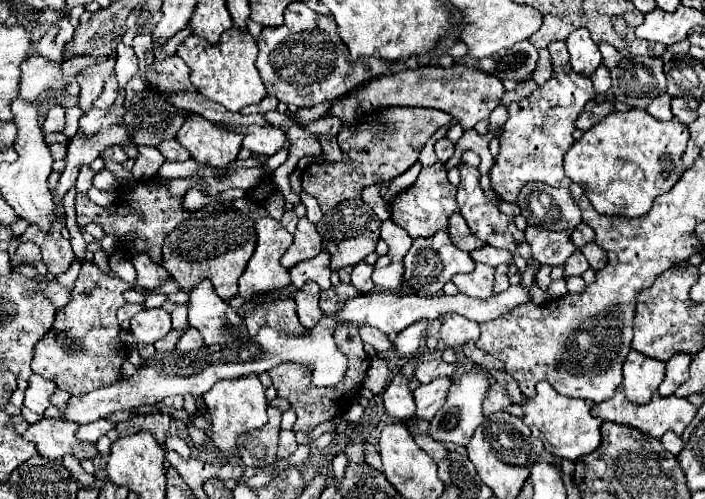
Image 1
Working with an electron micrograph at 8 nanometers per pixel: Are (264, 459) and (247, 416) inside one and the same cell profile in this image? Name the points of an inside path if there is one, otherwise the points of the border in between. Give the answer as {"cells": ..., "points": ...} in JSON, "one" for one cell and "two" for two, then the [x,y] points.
{"cells":"two","points":[[234,455],[236,453],[236,441],[241,434],[244,434],[249,430],[262,428],[266,424],[266,421],[268,421],[267,408],[269,404]]}

